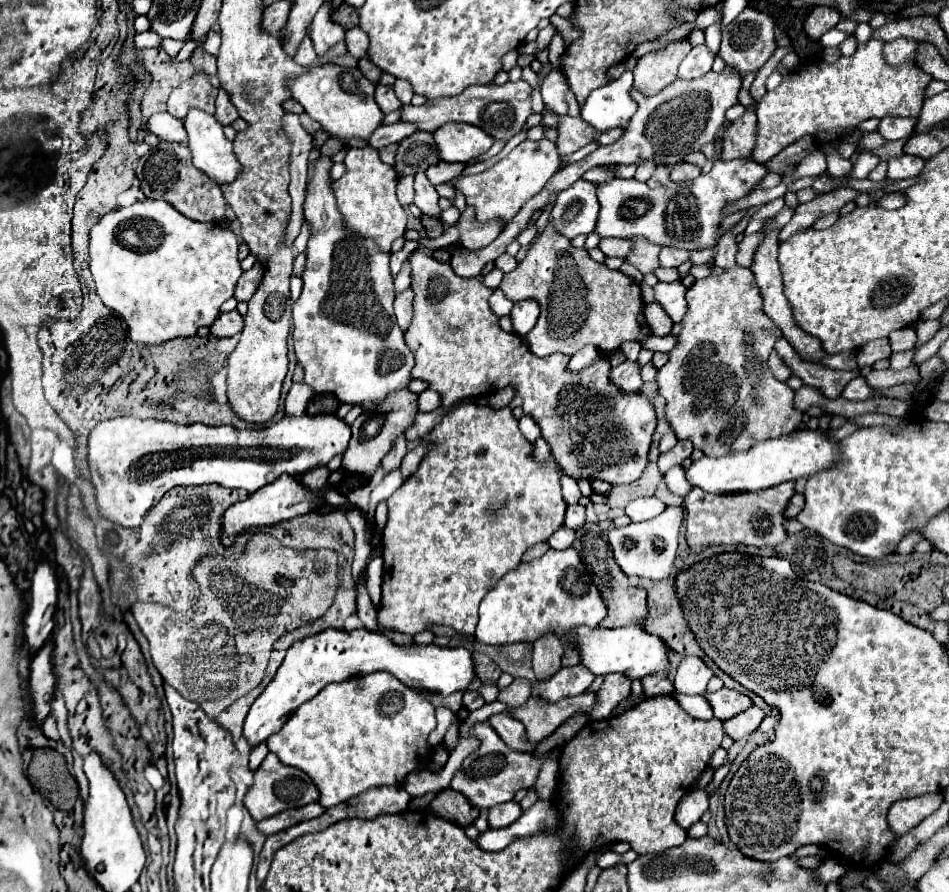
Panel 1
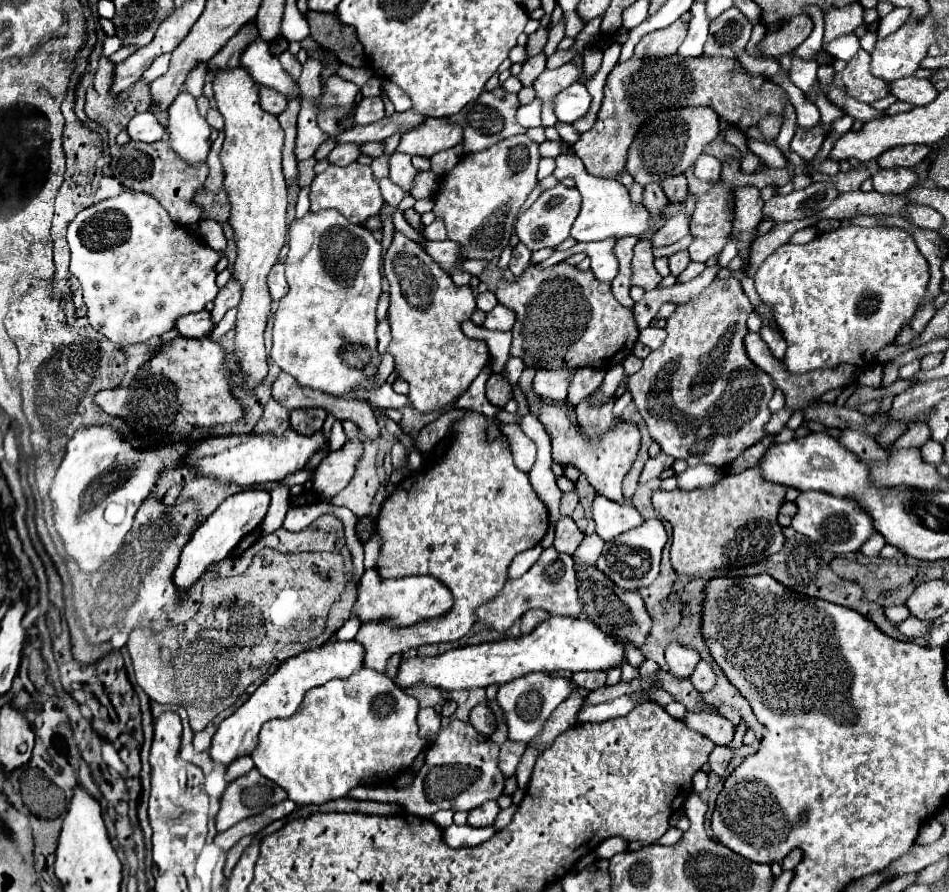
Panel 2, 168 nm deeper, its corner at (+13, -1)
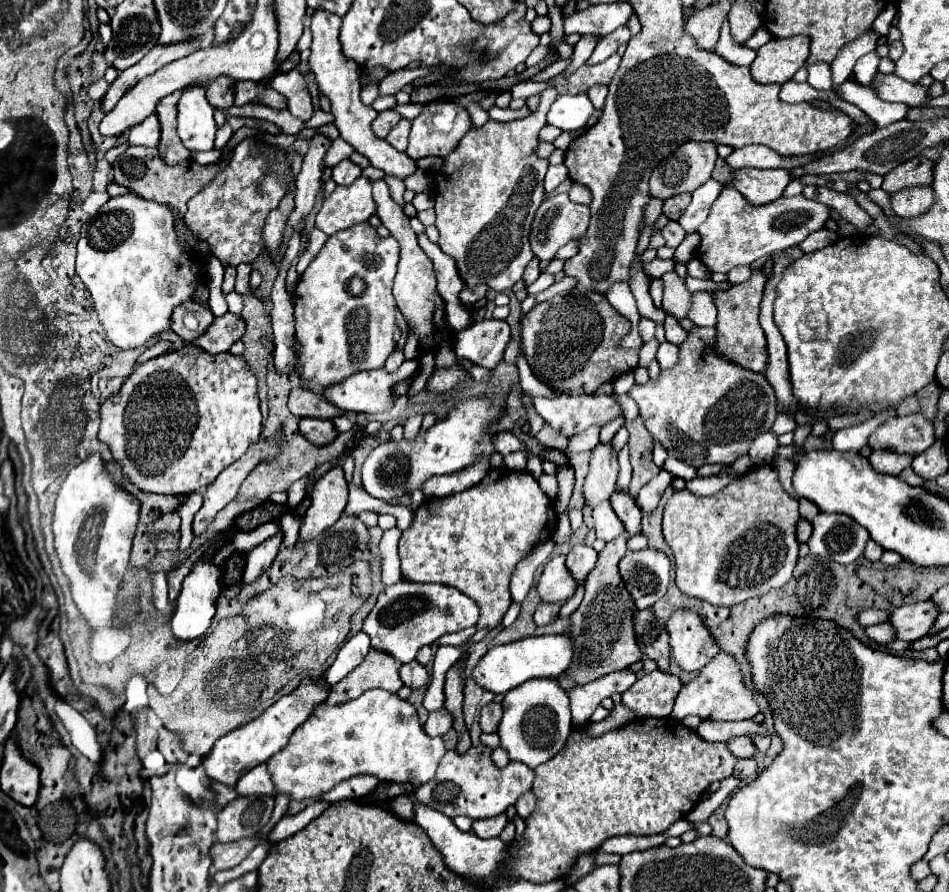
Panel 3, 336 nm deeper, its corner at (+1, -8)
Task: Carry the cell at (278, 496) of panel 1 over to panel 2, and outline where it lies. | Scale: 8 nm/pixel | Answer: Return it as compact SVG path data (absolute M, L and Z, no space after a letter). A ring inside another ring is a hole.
M247 489L247 491L239 491L231 497L227 497L197 529L195 533L191 535L191 541L185 545L183 553L181 553L181 561L179 561L179 567L175 569L175 575L173 575L173 581L175 585L185 591L187 587L191 587L201 575L203 571L225 559L235 547L237 543L249 533L253 531L257 525L261 525L261 521L265 519L267 515L267 509L269 509L269 491L265 489Z

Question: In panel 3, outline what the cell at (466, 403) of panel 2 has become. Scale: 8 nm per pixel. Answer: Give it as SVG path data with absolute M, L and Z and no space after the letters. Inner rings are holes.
M481 320L455 334L455 354L483 368L495 368L503 360L503 350L511 338L505 320Z

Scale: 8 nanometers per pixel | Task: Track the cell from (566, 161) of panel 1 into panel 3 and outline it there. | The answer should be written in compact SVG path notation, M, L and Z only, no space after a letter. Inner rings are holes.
M563 164L549 166L545 174L545 194L551 194L563 180L567 180L567 168L563 168Z

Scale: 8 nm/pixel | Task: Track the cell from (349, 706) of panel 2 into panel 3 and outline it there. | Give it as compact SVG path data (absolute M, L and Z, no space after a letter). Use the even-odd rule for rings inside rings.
M367 690L347 704L339 706L319 704L317 710L309 716L309 720L293 732L289 744L267 762L267 768L273 776L277 792L287 792L295 800L319 800L323 792L329 792L345 778L357 774L371 774L387 782L399 784L411 782L413 786L421 786L435 776L439 760L443 758L445 752L447 750L443 738L431 738L423 732L415 706L411 706L409 702L401 700L391 692Z

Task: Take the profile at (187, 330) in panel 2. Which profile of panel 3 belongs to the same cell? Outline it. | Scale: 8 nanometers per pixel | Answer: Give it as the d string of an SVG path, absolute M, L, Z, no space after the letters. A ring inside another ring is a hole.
M187 302L175 308L175 312L171 314L171 330L179 334L185 342L191 342L207 330L213 318L215 316L209 308L195 302Z

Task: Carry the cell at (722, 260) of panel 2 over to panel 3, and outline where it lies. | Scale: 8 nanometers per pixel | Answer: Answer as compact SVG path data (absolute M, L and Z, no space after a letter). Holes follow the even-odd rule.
M739 266L731 270L727 274L728 280L733 284L740 284L747 281L752 274L752 269L749 266Z

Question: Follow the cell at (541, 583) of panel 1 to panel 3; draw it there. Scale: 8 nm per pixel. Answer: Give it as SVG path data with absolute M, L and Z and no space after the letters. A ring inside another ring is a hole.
M553 556L539 578L539 598L547 602L567 602L575 594L575 580L565 568L565 556Z

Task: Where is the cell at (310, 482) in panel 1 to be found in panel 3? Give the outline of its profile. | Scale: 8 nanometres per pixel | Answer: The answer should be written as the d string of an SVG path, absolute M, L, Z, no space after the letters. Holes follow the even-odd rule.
M279 532L277 536L261 542L259 546L255 546L255 548L247 554L241 582L247 584L247 582L253 582L255 578L259 578L259 576L271 566L273 558L275 558L277 552L279 552L281 542L283 542L283 532Z

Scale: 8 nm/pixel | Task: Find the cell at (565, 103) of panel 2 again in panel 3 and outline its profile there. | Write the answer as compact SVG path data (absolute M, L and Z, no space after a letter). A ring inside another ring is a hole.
M563 94L557 96L547 112L547 124L561 128L565 132L585 128L589 116L593 114L593 104L587 94Z

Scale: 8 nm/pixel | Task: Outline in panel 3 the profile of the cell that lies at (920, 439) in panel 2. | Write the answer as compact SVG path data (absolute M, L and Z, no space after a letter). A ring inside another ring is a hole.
M871 452L869 456L869 462L875 472L891 476L897 476L903 468L911 466L911 460L913 460L911 456L903 456L897 452Z

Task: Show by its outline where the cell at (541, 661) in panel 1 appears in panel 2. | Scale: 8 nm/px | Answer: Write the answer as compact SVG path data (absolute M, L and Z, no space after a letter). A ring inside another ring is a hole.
M531 609L529 613L525 613L523 619L521 619L521 635L531 633L531 631L533 631L539 623L543 623L547 617L549 617L549 613L545 613L543 609Z

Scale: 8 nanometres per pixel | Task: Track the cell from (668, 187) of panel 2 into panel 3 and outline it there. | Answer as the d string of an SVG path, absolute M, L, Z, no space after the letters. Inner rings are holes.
M691 194L673 196L673 198L665 200L665 204L663 204L663 214L665 214L669 220L679 220L681 214L685 212L685 208L689 206L689 202L691 202Z

